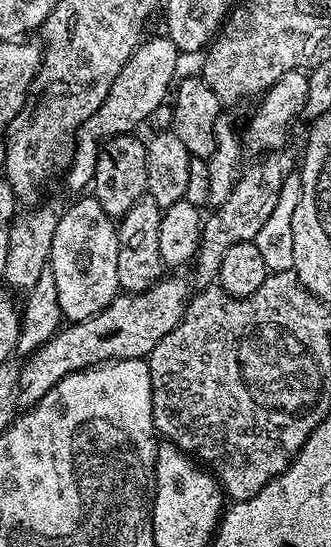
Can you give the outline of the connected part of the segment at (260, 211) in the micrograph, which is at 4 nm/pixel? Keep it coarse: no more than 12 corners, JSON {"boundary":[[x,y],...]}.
{"boundary":[[288,149],[244,166],[203,221],[189,283],[218,280],[232,245],[250,243],[297,167]]}

